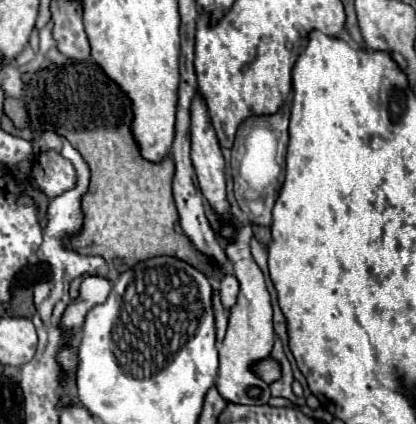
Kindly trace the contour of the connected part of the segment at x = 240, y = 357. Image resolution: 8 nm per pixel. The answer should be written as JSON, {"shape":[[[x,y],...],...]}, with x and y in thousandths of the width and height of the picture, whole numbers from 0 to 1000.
{"shape":[[[565,526],[565,531],[570,531],[565,568],[555,578],[541,578],[541,592],[546,592],[546,606],[565,625],[565,649],[575,658],[579,682],[575,682],[575,705],[550,738],[546,790],[536,800],[536,814],[526,818],[526,884],[522,884],[517,913],[546,950],[575,950],[575,955],[623,955],[627,950],[627,955],[637,955],[651,941],[647,908],[637,899],[627,899],[618,884],[608,884],[599,875],[599,866],[603,866],[603,856],[651,837],[656,804],[661,804],[656,757],[651,757],[656,733],[651,733],[647,686],[637,677],[632,644],[618,630],[618,620],[608,616],[603,592],[599,592],[599,564],[603,564],[608,545],[599,531],[575,531],[575,526]]]}

